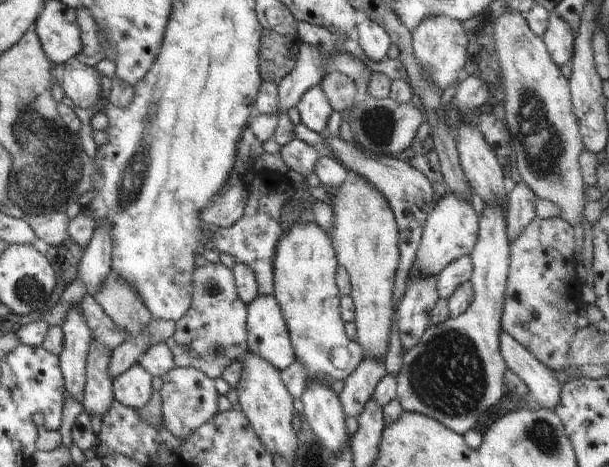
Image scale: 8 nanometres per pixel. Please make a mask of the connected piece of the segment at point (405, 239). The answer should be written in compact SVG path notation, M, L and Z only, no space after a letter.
M329 129L323 130L320 135L325 139L325 145L331 149L333 159L337 160L351 175L359 175L371 182L389 202L391 209L396 217L400 242L400 262L396 271L396 280L393 288L393 315L391 322L391 333L389 335L388 350L385 355L385 369L387 373L398 375L403 364L405 348L399 337L399 328L397 320L397 309L405 290L407 289L407 280L410 275L410 268L415 261L416 251L420 244L420 239L426 224L426 213L432 209L431 205L431 185L424 174L410 166L407 162L395 159L393 156L366 156L362 149L351 142L347 142L341 136L335 137Z

